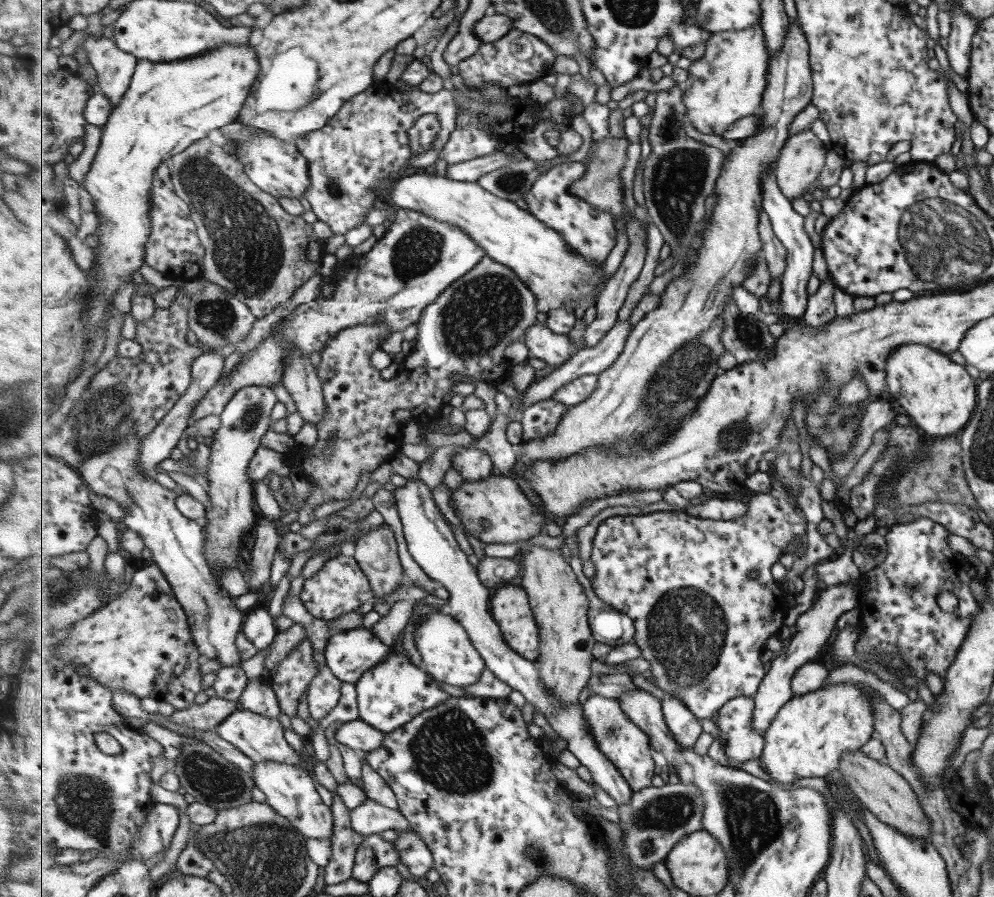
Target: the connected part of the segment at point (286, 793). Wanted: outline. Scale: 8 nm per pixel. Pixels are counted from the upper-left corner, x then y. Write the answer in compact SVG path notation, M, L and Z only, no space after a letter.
M259 761L255 763L253 778L256 786L266 795L269 803L281 816L291 821L308 839L322 840L334 836L335 818L331 806L323 804L319 796L318 781L300 765L281 761Z

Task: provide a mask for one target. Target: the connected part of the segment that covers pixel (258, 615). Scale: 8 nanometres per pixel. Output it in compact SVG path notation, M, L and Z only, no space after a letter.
M262 609L250 610L247 612L246 623L242 631L257 648L267 648L267 646L273 646L278 635L278 629L273 621L270 611Z

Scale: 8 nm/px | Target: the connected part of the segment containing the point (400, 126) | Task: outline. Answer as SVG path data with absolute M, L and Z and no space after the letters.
M382 81L368 91L354 96L354 99L342 108L327 127L311 131L309 135L299 139L296 146L307 158L309 176L311 176L307 200L317 219L326 223L335 235L347 234L349 230L365 223L367 214L380 205L379 196L383 194L383 190L391 182L395 183L412 172L409 170L409 164L411 160L415 160L417 154L412 149L411 136L408 136L408 132L418 124L419 118L424 114L435 114L439 118L441 130L438 130L439 134L432 144L432 150L439 153L457 130L458 104L455 103L454 92L451 90L441 90L435 95L421 92L419 88L411 88L411 92L403 92L403 88L395 88L393 84Z

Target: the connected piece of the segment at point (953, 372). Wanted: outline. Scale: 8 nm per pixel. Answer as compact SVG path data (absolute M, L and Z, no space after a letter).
M899 344L899 347L892 347L892 352L885 357L883 364L885 394L898 410L908 416L912 425L917 427L926 439L954 436L967 424L976 403L976 381L963 367L964 365L951 361L947 355L938 354L923 344Z

